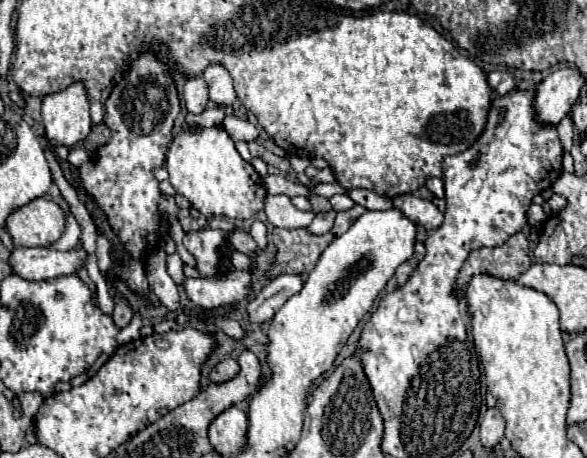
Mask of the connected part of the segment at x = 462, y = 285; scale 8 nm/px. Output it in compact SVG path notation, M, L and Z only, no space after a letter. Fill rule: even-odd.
M512 235L502 247L494 249L478 249L472 251L468 261L458 273L458 295L464 297L464 291L474 275L486 273L498 279L512 279L516 281L524 271L528 271L528 241L524 235Z

